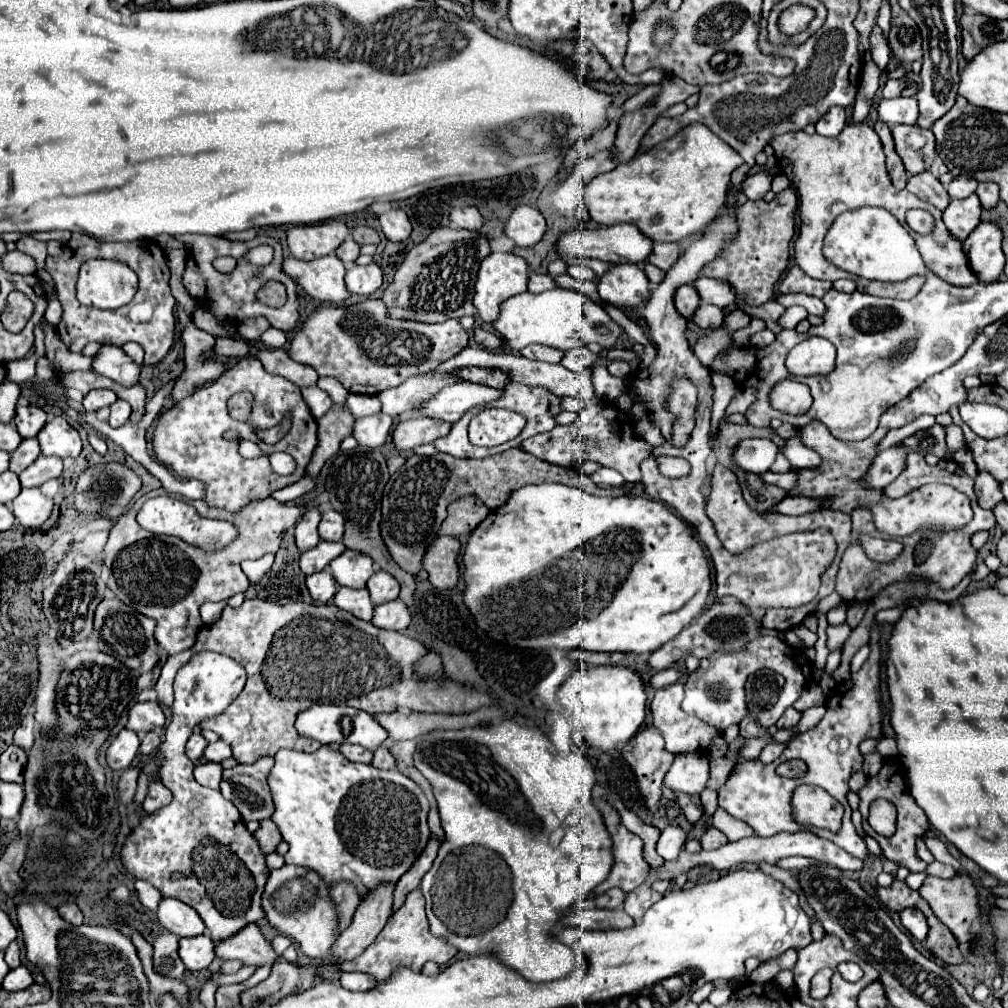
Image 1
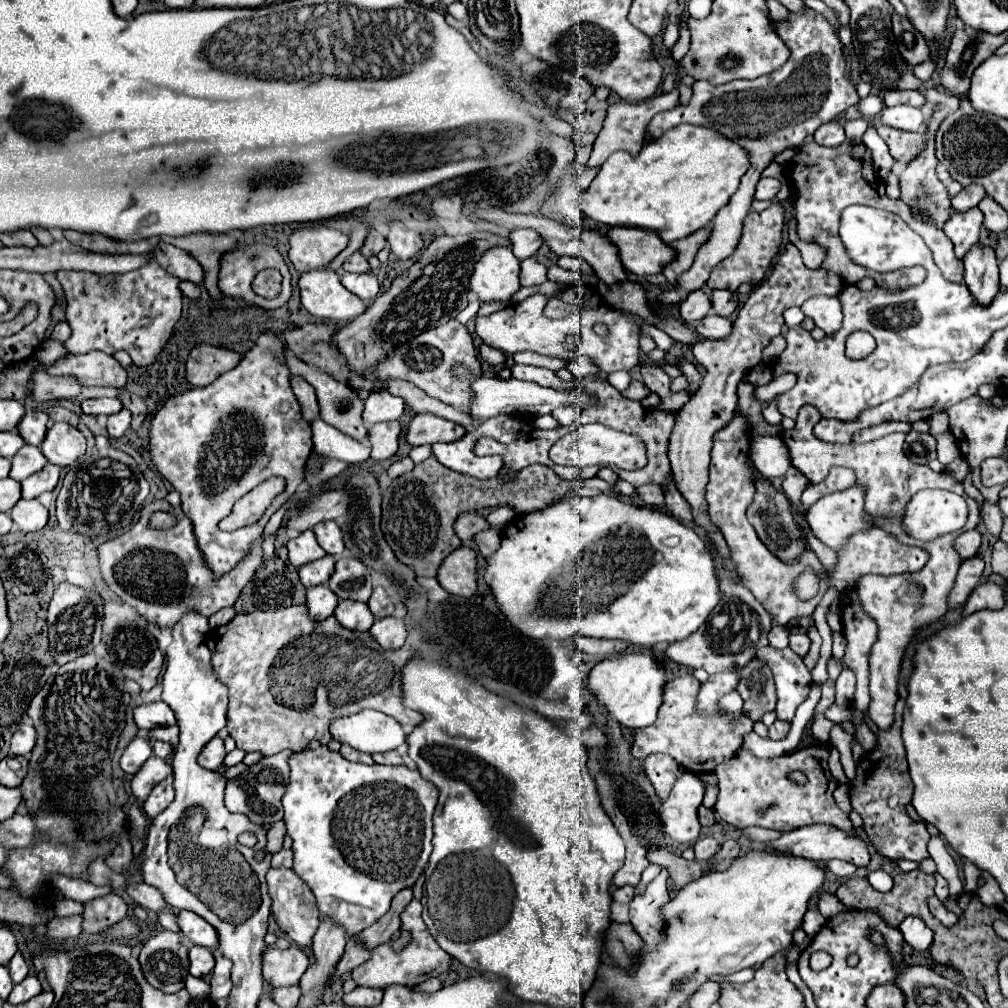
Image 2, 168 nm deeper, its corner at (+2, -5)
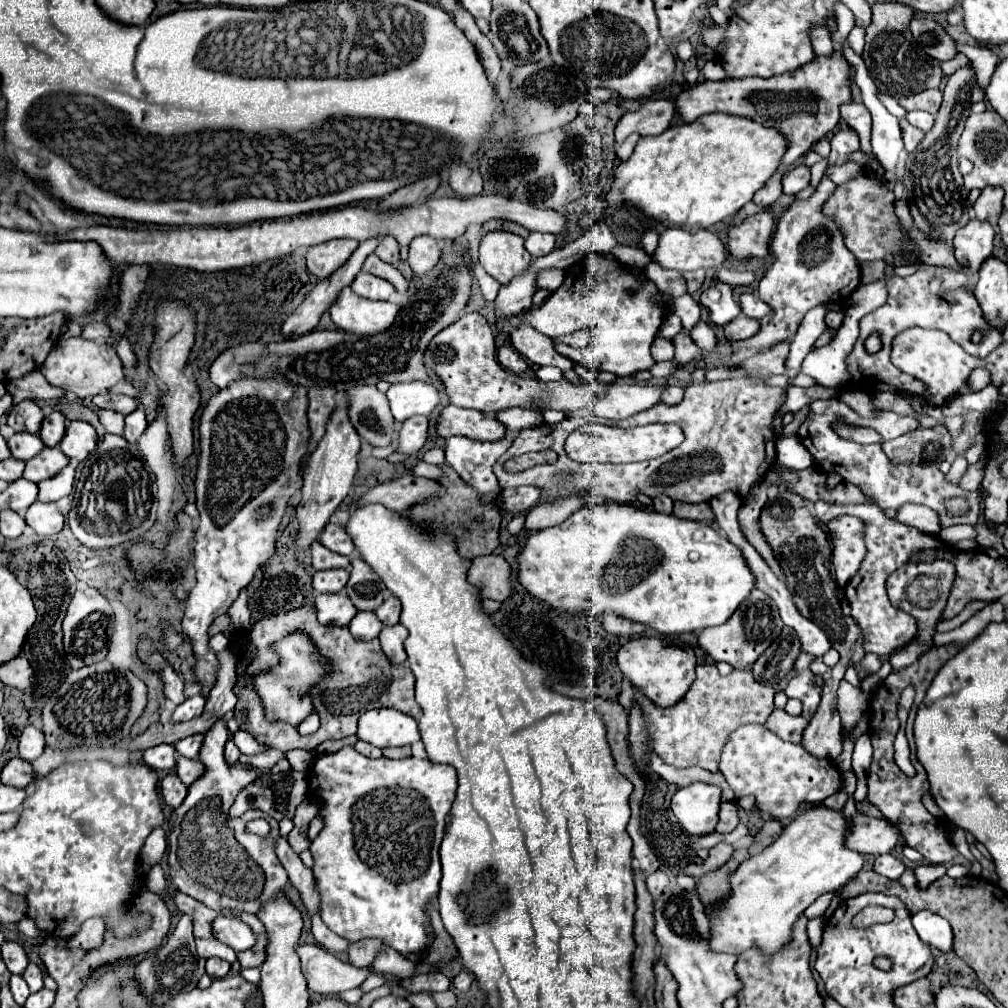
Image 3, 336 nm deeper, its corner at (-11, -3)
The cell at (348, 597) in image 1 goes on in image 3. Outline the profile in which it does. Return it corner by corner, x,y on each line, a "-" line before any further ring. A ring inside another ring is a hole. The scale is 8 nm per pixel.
357,612
357,616
349,622
349,630
357,640
373,640
379,636
383,624
375,616
375,612

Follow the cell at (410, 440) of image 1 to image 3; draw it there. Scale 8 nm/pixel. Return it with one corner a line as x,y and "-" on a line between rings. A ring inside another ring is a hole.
449,404
437,420
437,434
441,438
459,434
473,440
497,442
499,438
507,436
507,428
497,418
487,416
479,410
467,410
467,408
457,408

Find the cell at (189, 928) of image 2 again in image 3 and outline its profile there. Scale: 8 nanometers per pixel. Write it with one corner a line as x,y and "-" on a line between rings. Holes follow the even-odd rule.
217,916
213,922
213,930
215,930
215,938
219,942
231,946
235,952
249,950
257,942
257,936
251,930
251,926
237,920
237,918

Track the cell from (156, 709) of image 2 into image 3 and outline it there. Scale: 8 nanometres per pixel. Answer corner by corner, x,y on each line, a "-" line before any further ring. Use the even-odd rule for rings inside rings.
193,696
193,698
187,698
183,704
179,704
173,712
173,722
187,722
187,720
193,720
197,716
201,716
205,708
205,696

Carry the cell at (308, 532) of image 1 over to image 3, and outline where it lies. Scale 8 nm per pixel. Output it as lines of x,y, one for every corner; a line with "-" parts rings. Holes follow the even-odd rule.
315,542
311,546
311,560
313,560
315,570
331,570
331,568
349,570
349,566
351,566
351,560
347,556
331,554
331,550
327,550
325,546
319,546
319,542

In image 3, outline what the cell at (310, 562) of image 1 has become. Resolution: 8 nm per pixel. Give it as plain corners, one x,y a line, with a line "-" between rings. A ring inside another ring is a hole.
323,570
315,572
313,576
313,588
317,592
327,592
327,594
337,594
345,588
349,578
347,570

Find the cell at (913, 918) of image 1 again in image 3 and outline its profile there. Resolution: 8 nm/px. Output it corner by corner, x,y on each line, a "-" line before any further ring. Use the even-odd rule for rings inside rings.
917,912
913,914
913,926
919,934
919,938
929,944
931,948
937,948
941,952
951,950
953,946
953,930
949,920
933,914
933,912

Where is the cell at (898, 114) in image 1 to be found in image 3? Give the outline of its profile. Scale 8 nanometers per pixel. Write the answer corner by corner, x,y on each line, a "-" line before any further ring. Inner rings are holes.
919,110
909,112
905,118
907,118
913,126
917,126
919,130
923,130
923,132
929,132
931,126
933,126
933,120
935,120
931,114
927,114
927,112
919,112

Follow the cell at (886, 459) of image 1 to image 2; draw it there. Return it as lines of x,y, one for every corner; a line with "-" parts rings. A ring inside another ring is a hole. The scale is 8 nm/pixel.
852,484
846,490
828,494
812,504
806,512
806,520
816,538
830,548
838,550
846,542
846,536
868,528
864,514
864,492
860,484

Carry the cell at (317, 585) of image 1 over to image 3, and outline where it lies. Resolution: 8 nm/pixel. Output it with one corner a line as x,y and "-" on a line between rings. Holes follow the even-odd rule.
345,592
319,594
315,598
315,608
317,608
319,622
331,624
331,626
347,626
357,614
355,606
351,606
351,600
347,598

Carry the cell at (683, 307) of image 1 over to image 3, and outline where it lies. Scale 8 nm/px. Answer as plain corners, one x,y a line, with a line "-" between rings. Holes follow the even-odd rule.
717,282
717,286
711,286
707,292
703,292
701,304
709,310
709,318
719,326
741,316
741,306
733,298
733,288
723,282

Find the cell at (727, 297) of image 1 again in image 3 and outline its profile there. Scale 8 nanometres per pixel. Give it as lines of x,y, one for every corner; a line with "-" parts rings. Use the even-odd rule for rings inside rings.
751,292
741,296
741,306
743,306
743,314
747,314
749,318
757,318
757,320
771,312
771,306

